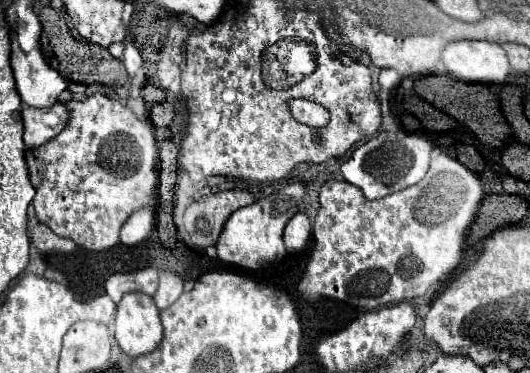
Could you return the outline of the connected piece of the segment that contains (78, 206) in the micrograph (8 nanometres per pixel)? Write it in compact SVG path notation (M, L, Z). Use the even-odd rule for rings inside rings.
M102 93L86 97L84 101L70 99L66 101L66 107L70 117L60 135L40 147L26 151L30 181L36 189L32 205L38 221L48 225L56 235L68 237L88 251L104 251L116 245L118 229L134 211L138 211L138 207L156 203L158 151L154 129L150 121L138 119L130 107Z

